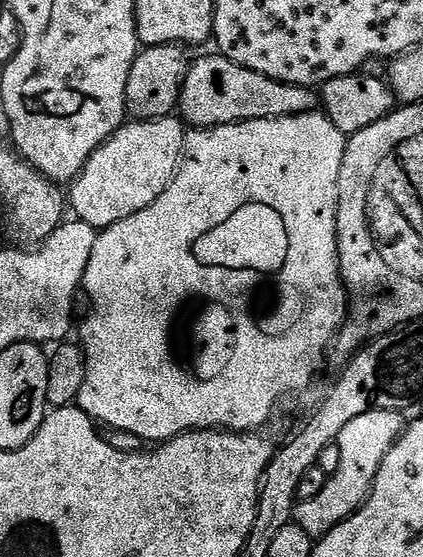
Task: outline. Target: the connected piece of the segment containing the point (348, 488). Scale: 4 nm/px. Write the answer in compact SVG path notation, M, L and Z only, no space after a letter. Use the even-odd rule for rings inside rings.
M372 408L367 414L359 414L359 418L351 418L351 422L343 426L343 434L339 434L336 442L339 446L339 470L328 477L323 490L315 498L298 503L293 510L293 520L307 530L309 536L325 536L365 505L379 474L379 466L383 466L383 458L387 458L391 446L395 446L407 427L405 418L395 410Z

